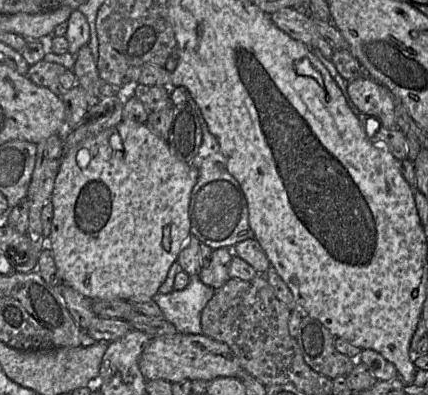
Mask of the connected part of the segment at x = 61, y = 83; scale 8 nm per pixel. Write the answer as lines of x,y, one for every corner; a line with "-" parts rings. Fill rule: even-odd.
46,61
30,66
27,77
36,85
48,88
60,98
78,85
78,79
73,70

